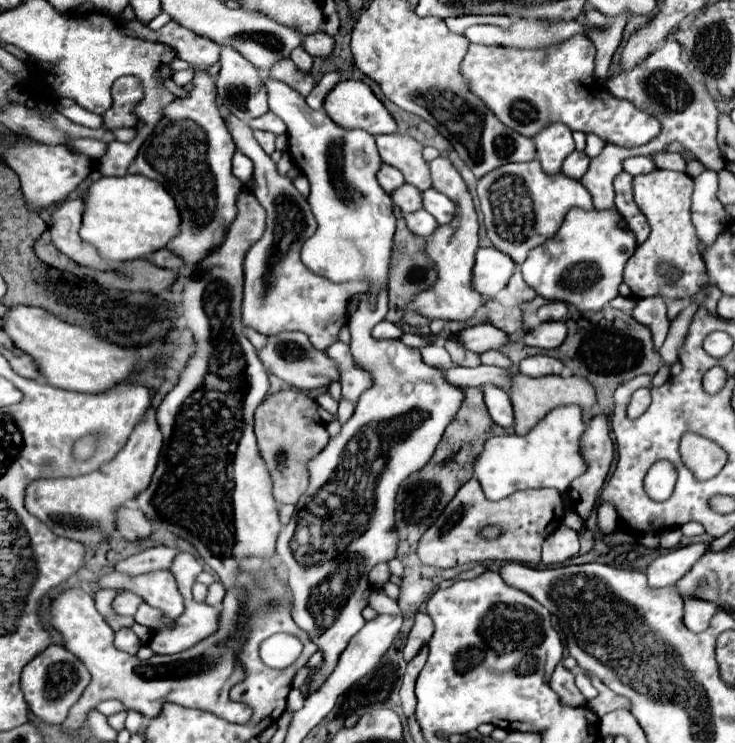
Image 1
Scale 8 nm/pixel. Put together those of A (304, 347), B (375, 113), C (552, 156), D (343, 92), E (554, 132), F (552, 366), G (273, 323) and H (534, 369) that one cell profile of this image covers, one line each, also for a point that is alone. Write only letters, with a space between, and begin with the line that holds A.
A
B D
C E
F H
G

